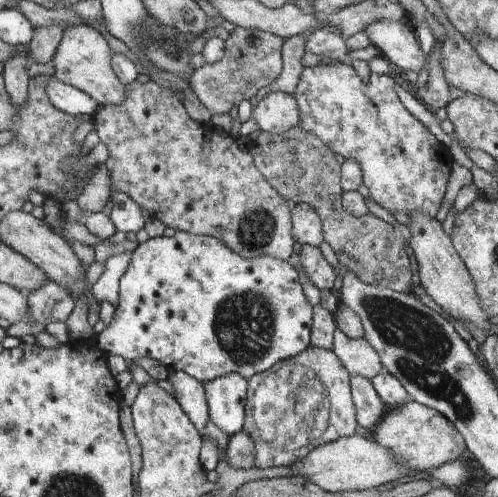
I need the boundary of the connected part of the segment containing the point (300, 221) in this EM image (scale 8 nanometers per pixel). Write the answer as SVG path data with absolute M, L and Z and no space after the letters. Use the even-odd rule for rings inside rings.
M297 203L292 214L295 216L296 242L319 247L324 240L324 228L318 212L310 204Z

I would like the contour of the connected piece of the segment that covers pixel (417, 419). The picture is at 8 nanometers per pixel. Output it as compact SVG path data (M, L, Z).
M408 401L402 405L402 408L396 408L382 416L378 426L369 433L374 442L392 450L398 456L400 464L414 472L438 468L441 464L462 456L467 442L464 442L463 434L456 430L456 425L451 420L440 411L416 401Z

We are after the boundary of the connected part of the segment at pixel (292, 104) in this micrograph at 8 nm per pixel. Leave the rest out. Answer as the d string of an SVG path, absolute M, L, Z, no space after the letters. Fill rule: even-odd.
M283 91L268 93L253 107L251 116L260 130L276 135L301 124L295 95Z

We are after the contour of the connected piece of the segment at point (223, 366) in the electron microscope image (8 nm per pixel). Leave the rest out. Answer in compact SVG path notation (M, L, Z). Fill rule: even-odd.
M176 231L172 237L163 235L149 238L147 241L138 244L136 250L133 251L124 276L120 279L119 300L113 317L109 326L98 334L98 346L107 356L122 356L126 362L150 357L158 360L168 370L185 372L201 383L210 382L214 378L232 373L238 373L244 378L252 378L254 374L269 370L280 360L295 357L310 346L310 324L314 324L312 322L312 306L310 306L310 302L306 302L306 298L302 294L298 272L288 264L287 260L267 255L256 258L242 258L242 256L236 254L236 251L216 237L200 236L186 231Z

